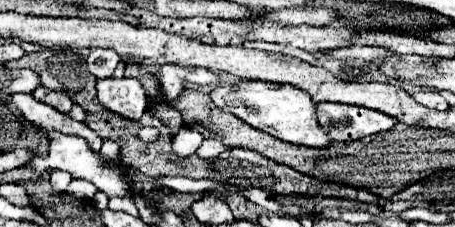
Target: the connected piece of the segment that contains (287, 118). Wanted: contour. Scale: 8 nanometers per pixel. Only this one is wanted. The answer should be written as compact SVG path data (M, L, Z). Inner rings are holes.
M242 80L234 86L216 86L210 92L212 102L224 110L234 114L236 118L244 120L252 128L258 128L262 132L268 132L270 136L276 136L290 144L302 144L310 148L322 148L330 144L330 138L322 132L318 120L316 120L316 104L312 98L286 84L272 84L272 82L256 82L256 80Z

